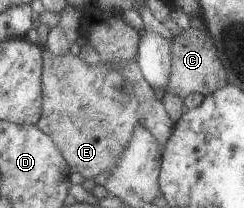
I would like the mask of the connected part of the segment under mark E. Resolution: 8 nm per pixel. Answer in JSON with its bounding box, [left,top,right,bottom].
[35,47,142,179]

